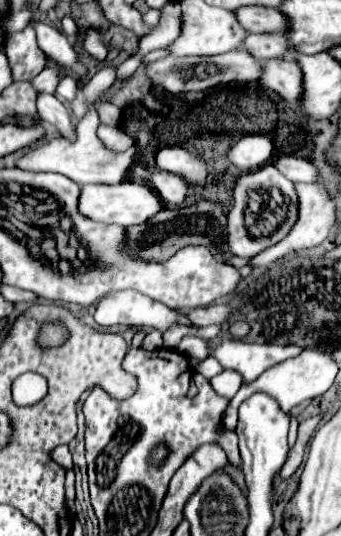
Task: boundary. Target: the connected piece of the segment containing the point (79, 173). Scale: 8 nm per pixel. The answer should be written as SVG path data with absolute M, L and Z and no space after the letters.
M90 103L88 113L84 115L84 119L78 123L76 127L76 141L70 143L66 139L54 139L34 151L28 151L22 159L18 159L18 167L20 169L28 169L28 171L52 171L52 173L60 173L66 175L68 179L76 181L78 185L88 185L88 183L104 183L104 185L116 185L122 183L130 177L130 169L134 165L134 159L138 155L138 147L132 145L130 149L126 149L124 153L112 151L108 149L96 135L96 129L100 125L98 113L94 109L94 103Z

